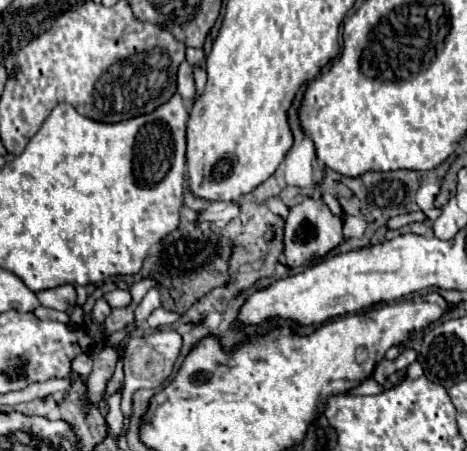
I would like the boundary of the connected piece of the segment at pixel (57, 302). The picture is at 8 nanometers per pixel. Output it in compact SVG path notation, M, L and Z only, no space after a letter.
M72 284L40 290L40 292L36 292L36 296L38 296L42 306L62 310L62 312L70 312L72 306L76 304L76 290L74 290Z

